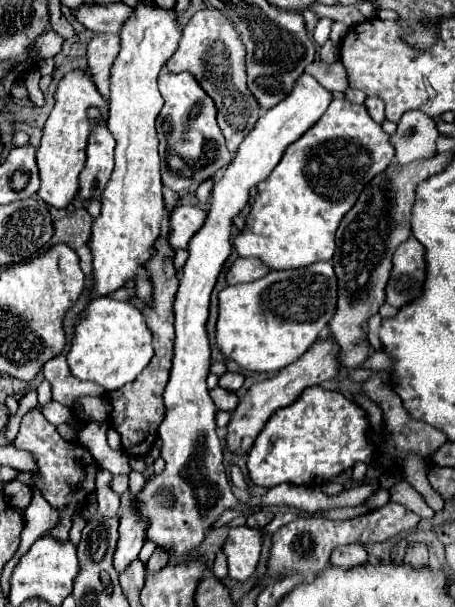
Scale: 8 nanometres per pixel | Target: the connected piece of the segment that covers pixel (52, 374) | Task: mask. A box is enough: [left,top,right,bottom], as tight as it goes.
[44,353,104,405]

